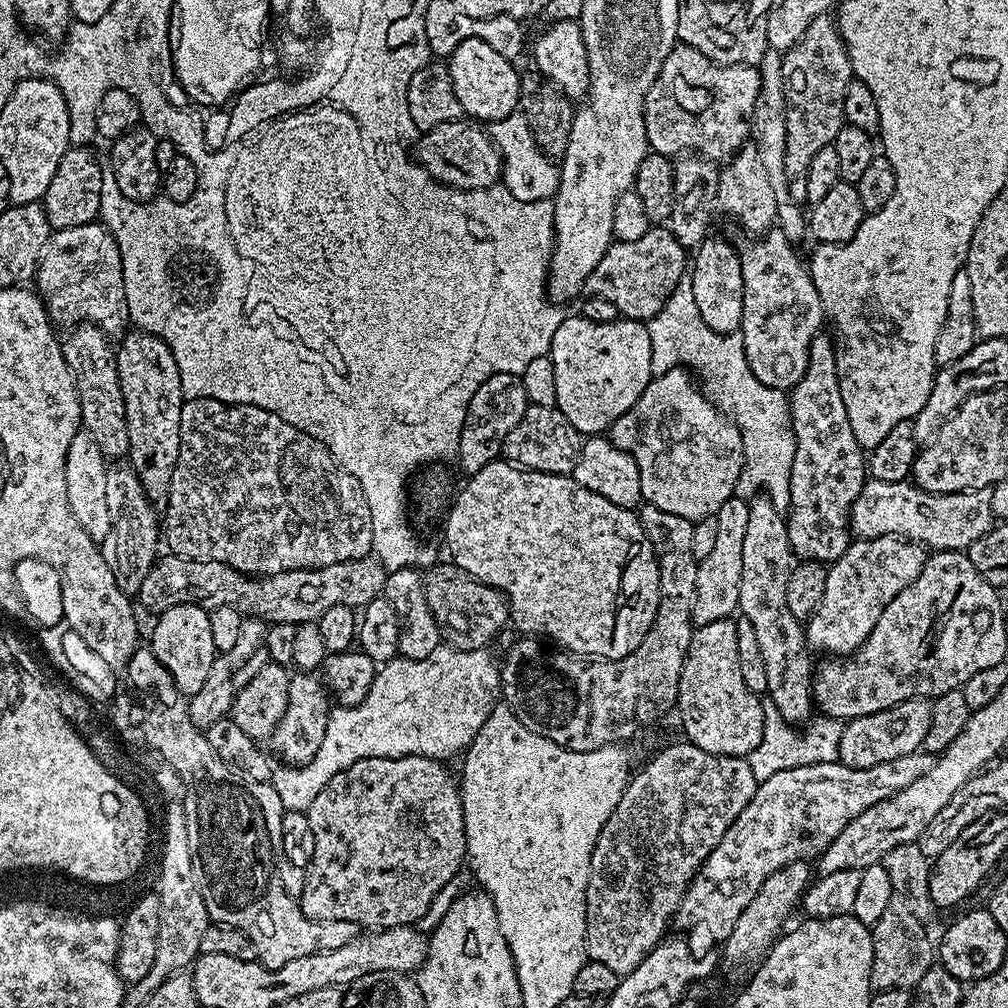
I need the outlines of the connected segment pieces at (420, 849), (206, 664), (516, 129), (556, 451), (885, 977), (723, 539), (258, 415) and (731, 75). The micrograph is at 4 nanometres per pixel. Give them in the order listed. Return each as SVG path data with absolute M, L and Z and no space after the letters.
M403 756L402 758L362 758L362 762L354 762L346 770L334 774L326 786L310 802L308 807L308 821L310 830L314 830L314 858L310 862L306 873L306 886L298 898L302 914L311 920L321 922L354 922L364 930L383 930L398 926L415 926L424 914L431 908L435 895L443 887L448 886L451 879L458 876L460 864L465 863L466 834L464 833L464 815L460 801L460 785L455 775L444 769L445 765L439 760L431 760L429 756Z
M193 604L170 606L170 610L155 617L156 625L152 628L152 652L158 658L158 662L162 662L164 669L172 675L181 694L187 697L202 690L202 685L210 674L210 666L214 666L218 655L214 637L210 634L208 614L209 609L199 608Z
M517 110L506 118L491 121L490 135L500 151L503 187L508 188L518 202L552 200L560 185L560 169L557 161L542 151L538 142L534 142L530 122L526 122L524 115Z
M529 404L522 422L510 430L504 439L503 459L518 468L527 468L529 472L552 472L556 476L570 474L578 462L582 443L582 434L570 426L570 418L562 410L550 406Z
M893 895L890 906L878 918L876 924L871 925L872 941L874 942L874 958L872 959L872 987L876 990L890 990L891 988L915 988L918 982L922 982L922 974L930 970L934 963L934 940L928 937L925 921L920 920L910 910L910 906L905 902L904 897Z
M734 494L716 511L718 535L710 554L696 566L696 593L692 603L693 625L727 620L739 609L738 586L742 586L742 541L746 539L746 522L750 522L749 501Z
M214 398L185 399L178 462L163 508L162 536L166 544L168 540L167 551L171 555L222 562L247 576L321 568L357 560L372 551L370 506L366 506L358 478L345 470L322 442L290 426L278 414L253 404L223 404Z
M677 43L670 50L654 86L644 95L651 151L669 158L699 154L706 160L727 161L750 136L750 120L758 96L760 69L746 64L716 64L706 54Z

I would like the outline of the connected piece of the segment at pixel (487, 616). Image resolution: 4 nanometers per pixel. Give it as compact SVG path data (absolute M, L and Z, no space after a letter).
M437 562L423 573L426 606L434 614L440 639L449 648L463 652L487 649L488 643L509 623L508 601L498 589L483 584L478 578L466 574L457 564Z

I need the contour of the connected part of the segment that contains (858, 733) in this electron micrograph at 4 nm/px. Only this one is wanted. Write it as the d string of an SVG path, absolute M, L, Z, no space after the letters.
M917 698L847 721L842 730L839 763L847 768L869 768L890 762L890 758L902 758L902 754L921 751L926 730L930 728L931 709L927 699Z

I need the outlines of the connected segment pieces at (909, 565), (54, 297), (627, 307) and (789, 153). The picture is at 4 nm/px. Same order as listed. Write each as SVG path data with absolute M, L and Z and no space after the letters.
M879 536L873 540L853 539L842 555L831 561L826 578L826 590L814 614L806 621L806 644L809 649L821 648L824 654L844 658L855 653L874 630L882 610L918 574L926 552L921 545L899 536Z
M103 223L55 229L46 242L40 265L36 267L34 288L44 301L44 309L53 325L97 324L109 338L123 337L129 331L122 254L118 242Z
M652 226L642 238L634 238L634 242L613 242L602 254L602 262L590 270L590 278L584 280L584 292L614 302L621 317L647 322L664 309L685 276L686 250L674 238L671 227Z
M823 12L806 26L806 34L793 48L783 53L786 140L785 172L792 201L806 201L806 174L810 161L822 146L832 144L838 130L844 127L842 102L846 99L846 86L854 79L846 46L836 29L835 19Z

